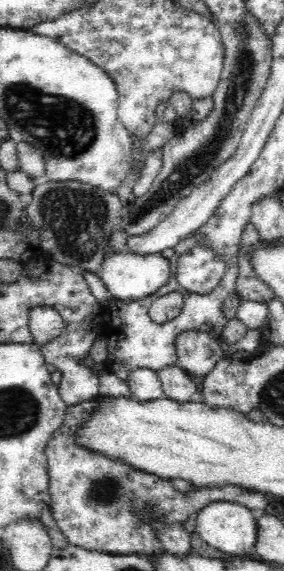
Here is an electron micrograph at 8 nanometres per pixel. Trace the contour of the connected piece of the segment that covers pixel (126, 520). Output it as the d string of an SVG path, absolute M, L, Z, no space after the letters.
M93 400L67 406L63 423L47 441L45 449L50 511L55 525L58 525L70 545L111 554L149 555L164 550L152 530L152 516L162 516L166 524L182 524L189 517L196 517L210 501L233 501L245 505L254 513L264 512L268 506L268 498L263 493L235 485L190 485L190 489L178 491L170 479L138 471L127 463L78 445L75 443L75 429L93 414L94 408Z

